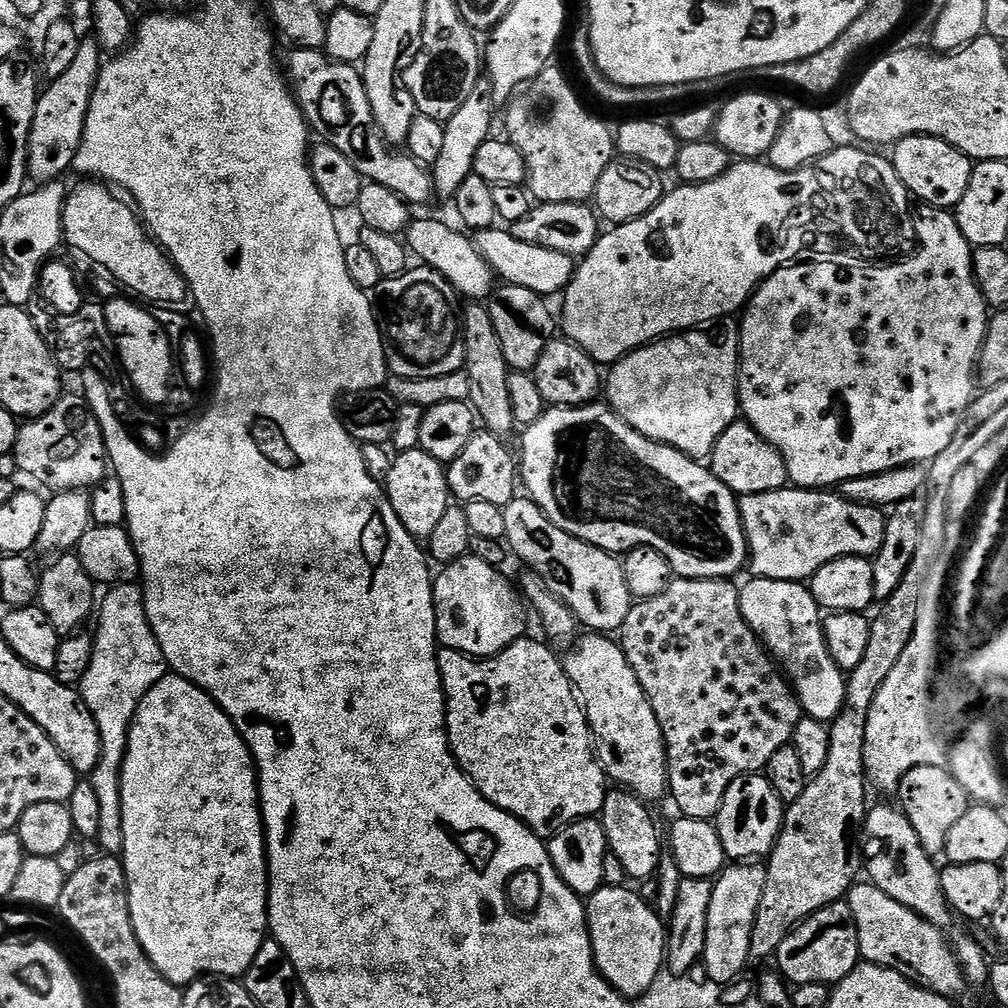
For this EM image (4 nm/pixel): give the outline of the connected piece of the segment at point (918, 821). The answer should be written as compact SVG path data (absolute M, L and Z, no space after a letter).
M920 765L912 768L901 778L899 798L900 811L904 813L910 826L914 826L914 834L918 834L918 842L922 842L928 855L933 858L943 853L950 830L958 823L958 818L962 818L962 814L966 814L966 810L970 807L967 790L952 777L947 767Z

